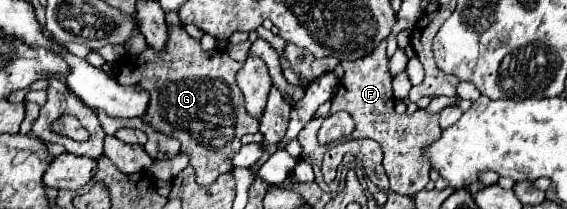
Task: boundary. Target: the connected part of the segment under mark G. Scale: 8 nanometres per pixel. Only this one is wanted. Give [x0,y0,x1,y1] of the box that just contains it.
[115,26,259,184]

